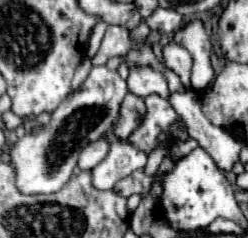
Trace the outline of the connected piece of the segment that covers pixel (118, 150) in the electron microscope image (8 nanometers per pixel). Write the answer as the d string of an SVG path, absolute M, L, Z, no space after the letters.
M113 139L107 157L91 171L97 189L113 189L117 181L125 179L137 169L147 165L147 153L133 147L129 141Z

